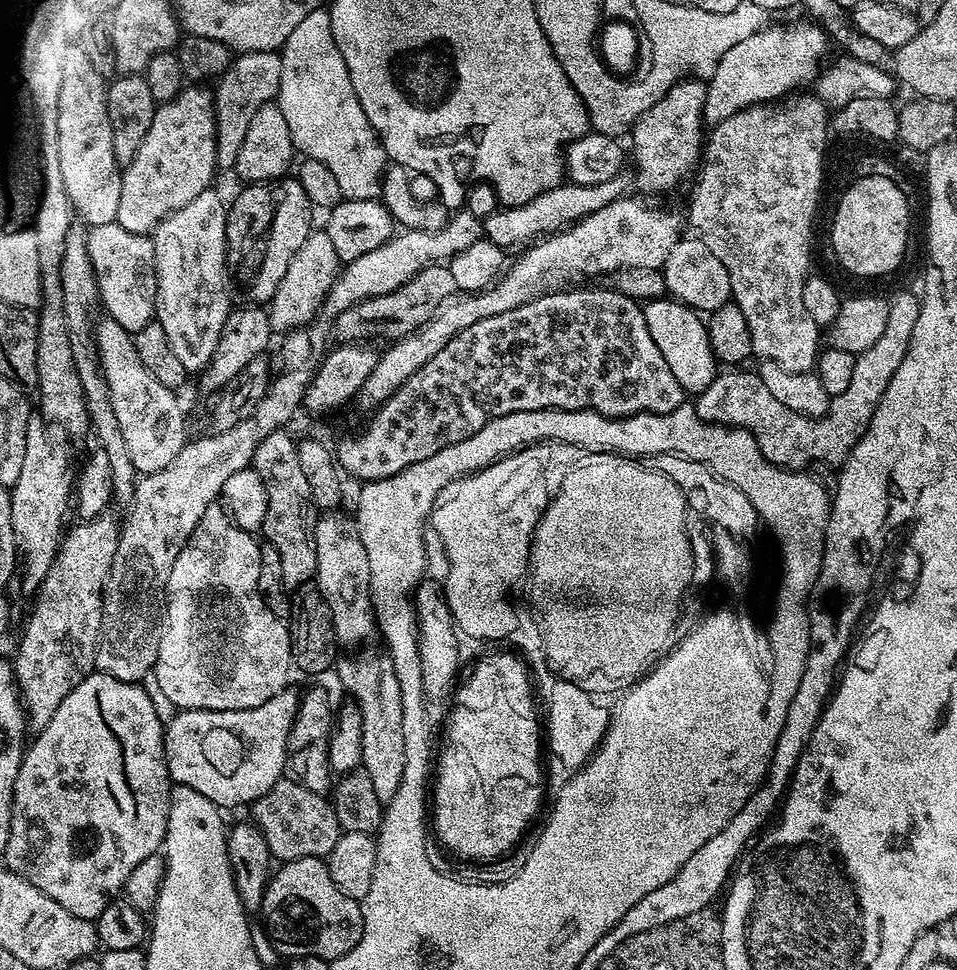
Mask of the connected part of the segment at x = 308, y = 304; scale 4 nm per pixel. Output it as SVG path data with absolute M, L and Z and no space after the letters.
M313 230L306 238L306 242L298 246L298 254L290 258L290 266L286 269L278 290L267 305L269 324L273 333L287 334L311 325L315 321L312 319L323 309L324 299L328 297L328 292L334 286L336 277L341 271L342 262L338 254L334 254L330 234L327 230Z

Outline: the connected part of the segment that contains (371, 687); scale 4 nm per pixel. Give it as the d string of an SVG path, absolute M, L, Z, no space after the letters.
M370 646L355 654L344 655L337 659L334 672L340 675L345 690L352 695L349 697L360 708L362 724L360 767L365 768L370 774L374 794L380 799L381 805L387 806L402 782L406 766L406 738L402 738L402 692L398 686L400 676L394 674L394 662L389 658L387 651L375 652Z

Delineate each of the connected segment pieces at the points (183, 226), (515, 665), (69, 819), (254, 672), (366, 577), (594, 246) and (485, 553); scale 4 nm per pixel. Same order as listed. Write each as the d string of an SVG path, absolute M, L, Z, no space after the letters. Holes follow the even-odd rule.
M209 190L198 194L198 198L191 199L186 202L186 206L170 213L151 235L132 232L119 223L98 224L87 233L88 253L100 286L102 308L108 311L105 312L107 317L118 322L122 330L133 334L142 330L142 326L153 323L155 317L162 330L166 330L166 338L170 338L170 346L174 346L174 355L178 362L186 366L189 374L199 374L211 363L223 324L234 307L234 301L228 297L230 276L226 271L227 221L226 200L224 204L216 190Z
M492 652L482 657L473 666L472 673L462 680L455 689L454 703L447 717L448 745L434 772L430 820L436 823L440 840L450 851L468 860L492 860L519 842L520 835L527 830L528 823L540 808L540 799L544 796L544 772L540 769L542 724L536 721L528 672L518 657L508 652Z
M99 670L89 672L82 682L78 682L78 686L74 686L74 690L70 690L70 694L66 694L62 706L58 706L58 711L54 714L54 718L50 718L48 725L35 733L36 741L33 744L31 741L27 745L24 761L20 763L18 778L14 782L10 830L5 839L8 841L4 844L4 860L8 863L5 864L7 871L16 872L22 878L26 878L26 882L33 884L39 892L54 898L54 902L58 902L58 906L70 910L70 914L95 922L102 914L102 910L106 910L106 906L113 899L114 894L123 889L124 883L130 878L130 870L134 870L134 866L138 866L138 862L143 862L144 859L157 855L161 851L166 834L168 807L172 801L174 787L164 761L165 731L166 724L155 712L154 702L144 689L143 683L119 680Z
M219 503L209 505L208 509L200 519L200 525L188 539L180 545L180 553L170 570L168 579L168 595L164 606L162 627L160 629L160 645L158 646L158 658L154 676L162 688L162 694L167 696L176 710L186 708L201 708L202 710L250 710L254 706L262 706L262 702L270 702L274 694L278 694L284 688L289 687L288 671L293 671L292 643L288 633L287 623L275 616L266 606L266 602L259 594L258 578L260 566L260 547L256 542L257 537L253 533L242 530L228 514L228 509Z
M328 510L316 521L314 530L316 547L316 574L314 583L320 588L334 622L337 641L345 649L356 650L377 639L378 625L372 606L372 571L366 546L362 546L355 519L344 510ZM370 640L370 641L367 641ZM360 644L360 645L359 645Z
M628 199L615 200L610 206L602 206L602 210L577 220L555 234L547 235L527 247L496 284L483 292L460 294L445 301L416 332L391 341L388 349L380 352L380 360L374 370L370 370L370 378L366 378L360 387L358 404L367 410L379 409L415 372L422 370L422 366L426 366L426 362L430 362L430 358L434 358L434 354L438 354L438 350L442 350L450 338L466 330L466 326L482 322L482 318L494 318L494 314L506 314L506 310L514 310L518 305L541 295L550 286L547 284L554 280L564 280L567 276L604 276L607 272L616 274L634 268L663 269L666 254L670 254L670 250L674 250L676 243L682 239L681 213L679 216L656 204Z
M528 447L521 448L518 452L513 452L511 456L504 456L501 460L494 461L490 466L486 466L480 472L469 472L466 476L459 476L456 480L451 480L447 486L436 495L436 499L430 513L430 526L434 530L440 532L440 538L444 539L446 546L446 563L452 568L452 582L468 582L468 574L484 574L484 576L494 576L494 574L486 574L488 570L496 572L496 576L500 576L500 598L504 594L504 590L509 588L515 593L517 591L518 580L528 572L528 556L532 552L532 535L536 533L536 523L540 521L540 516L544 509L548 507L550 499L550 491L548 492L549 483L540 476L540 460L544 459L544 450L531 451ZM468 564L478 564L480 572L468 572Z

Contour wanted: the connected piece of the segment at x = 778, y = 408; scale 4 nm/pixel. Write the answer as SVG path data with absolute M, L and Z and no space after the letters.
M900 292L896 297L891 297L882 335L874 346L870 346L870 350L857 355L850 386L846 386L842 394L829 399L825 416L803 416L782 406L782 402L778 402L778 398L766 390L766 382L762 382L755 371L740 372L744 370L724 370L717 374L714 382L710 382L710 386L695 397L696 415L710 424L744 428L769 458L785 456L788 460L797 460L800 466L804 466L807 460L825 460L828 464L839 465L848 459L853 446L868 429L878 402L882 402L882 394L886 394L886 386L890 386L890 378L894 378L894 370L902 366L910 334L914 334L914 322L918 322L919 309L920 296L917 293Z

